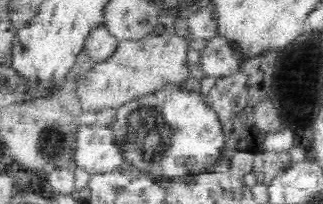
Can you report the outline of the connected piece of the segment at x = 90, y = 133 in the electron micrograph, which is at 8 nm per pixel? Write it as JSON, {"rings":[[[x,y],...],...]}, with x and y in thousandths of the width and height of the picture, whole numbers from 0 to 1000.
{"rings":[[[254,608],[229,750],[232,833],[272,868],[384,819],[384,725],[365,716],[359,657],[334,618]]]}

